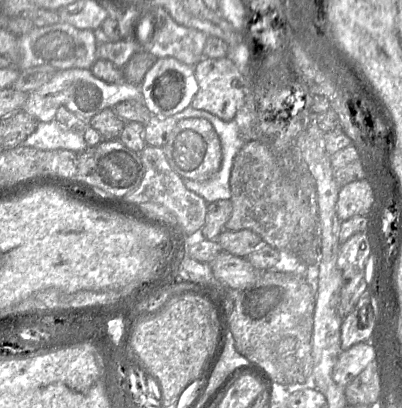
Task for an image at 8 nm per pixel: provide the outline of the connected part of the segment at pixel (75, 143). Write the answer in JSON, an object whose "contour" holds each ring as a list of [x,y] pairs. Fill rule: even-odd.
{"contour":[[[55,119],[48,123],[38,122],[36,130],[20,146],[49,151],[62,149],[76,154],[84,152],[87,148],[84,134],[68,130]]]}

